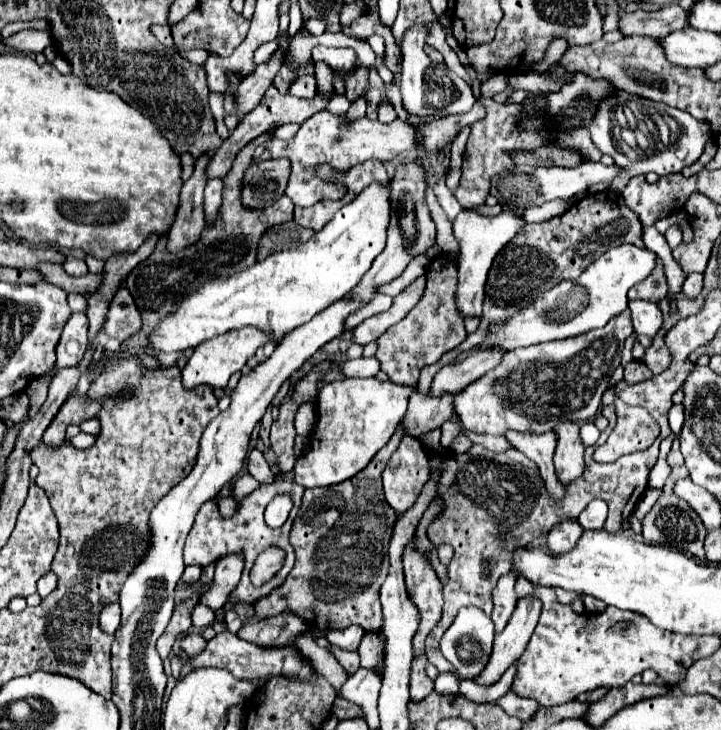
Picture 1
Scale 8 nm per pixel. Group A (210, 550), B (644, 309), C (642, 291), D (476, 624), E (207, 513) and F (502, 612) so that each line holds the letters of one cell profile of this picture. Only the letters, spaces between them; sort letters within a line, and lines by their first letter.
A E
B
C
D
F

